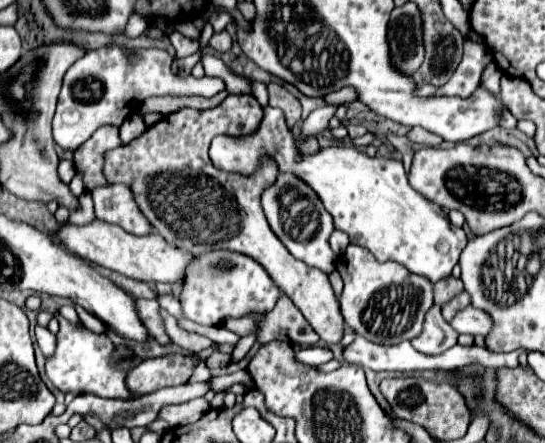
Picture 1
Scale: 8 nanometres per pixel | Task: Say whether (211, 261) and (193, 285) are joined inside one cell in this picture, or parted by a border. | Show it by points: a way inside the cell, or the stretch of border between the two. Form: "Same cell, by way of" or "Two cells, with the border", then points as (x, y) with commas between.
Same cell, by way of (196, 271)

